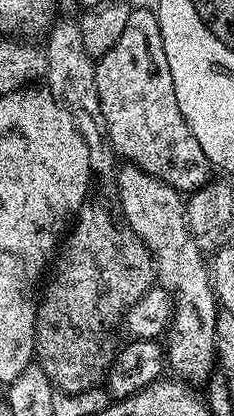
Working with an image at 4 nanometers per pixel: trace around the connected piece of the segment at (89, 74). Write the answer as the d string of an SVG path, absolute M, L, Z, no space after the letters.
M79 21L51 23L47 31L48 43L42 49L48 61L46 89L60 101L60 106L70 112L78 132L82 132L82 140L86 140L86 148L90 148L90 168L93 175L111 175L118 166L118 155L112 149L112 142L106 132L106 120L102 116L102 108L98 100L98 80L96 79L96 62L86 52L86 44L82 44L82 28Z

